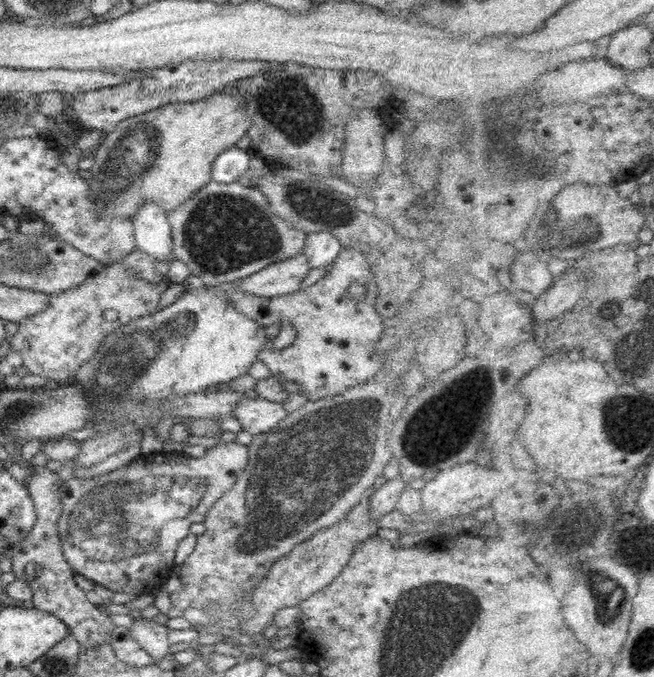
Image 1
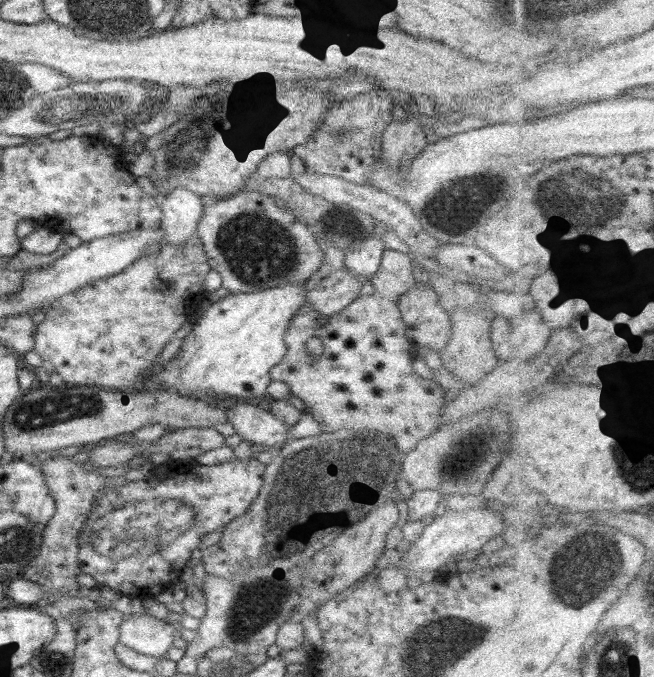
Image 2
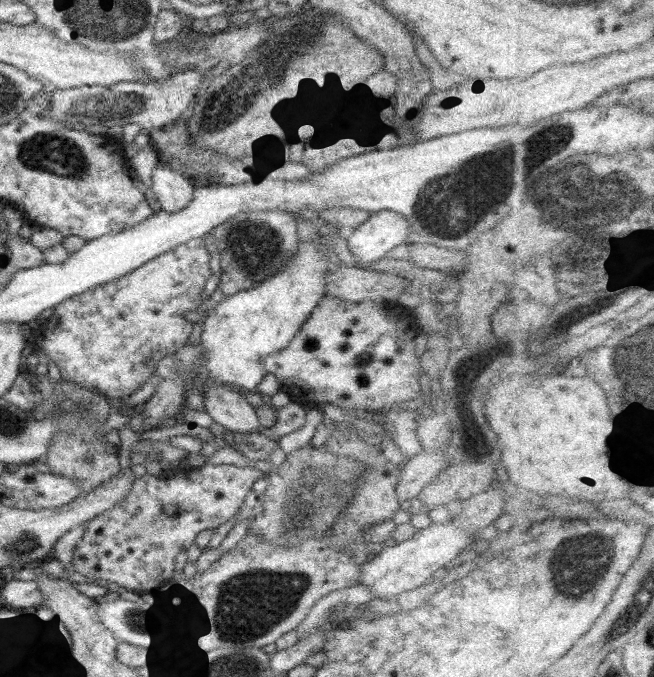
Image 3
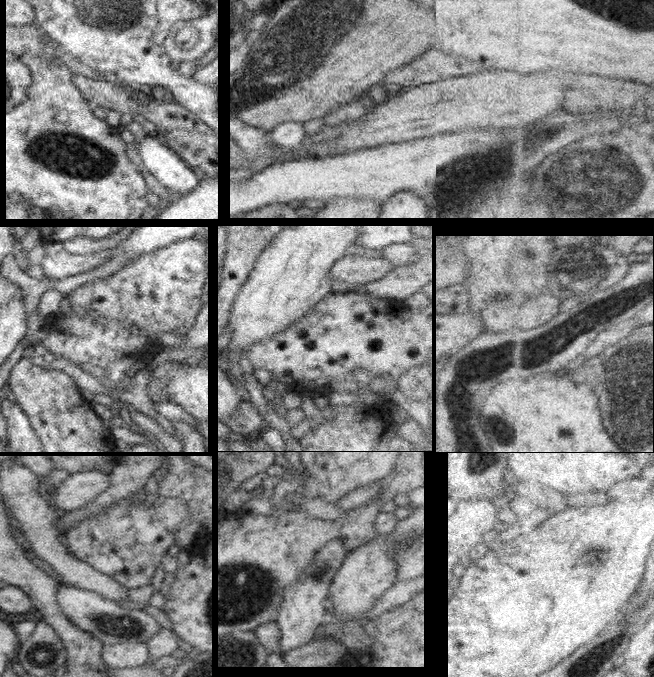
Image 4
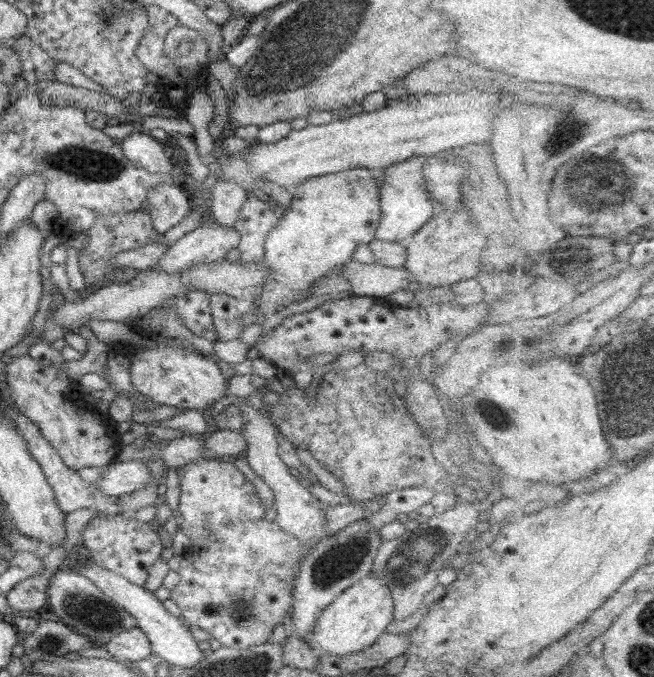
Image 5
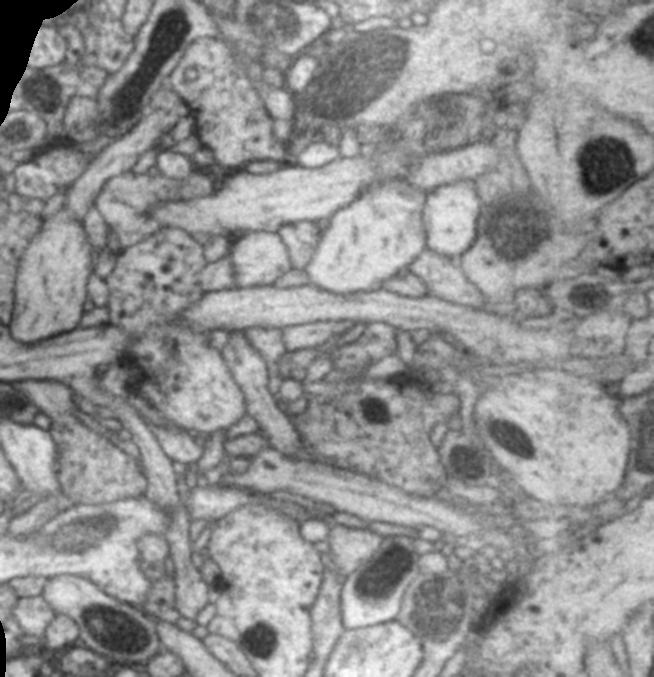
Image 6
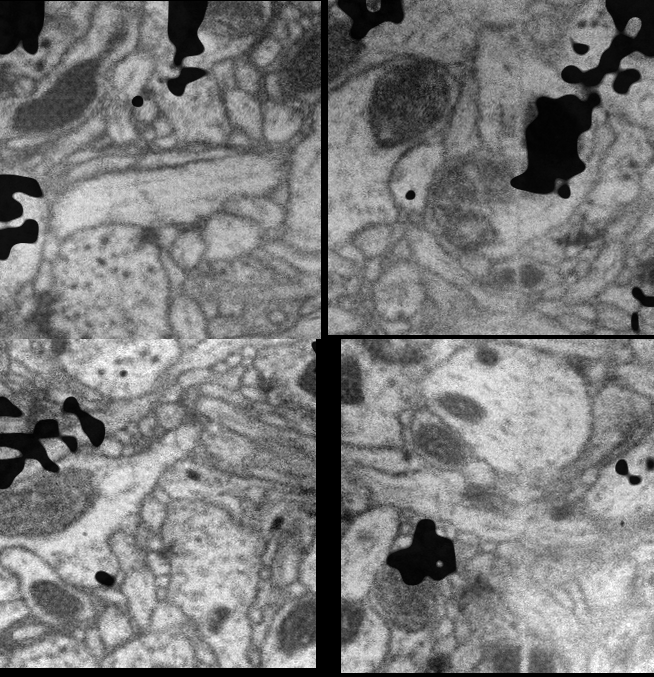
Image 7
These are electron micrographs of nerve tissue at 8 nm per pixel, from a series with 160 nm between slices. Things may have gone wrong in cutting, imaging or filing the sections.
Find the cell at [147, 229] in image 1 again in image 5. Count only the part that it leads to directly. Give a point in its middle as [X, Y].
[145, 152]

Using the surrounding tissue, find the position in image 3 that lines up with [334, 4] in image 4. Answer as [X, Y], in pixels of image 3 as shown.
[322, 12]

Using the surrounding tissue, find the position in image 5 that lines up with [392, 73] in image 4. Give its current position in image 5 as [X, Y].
[380, 81]

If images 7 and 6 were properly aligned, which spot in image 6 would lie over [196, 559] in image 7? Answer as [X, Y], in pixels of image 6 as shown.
[249, 584]

